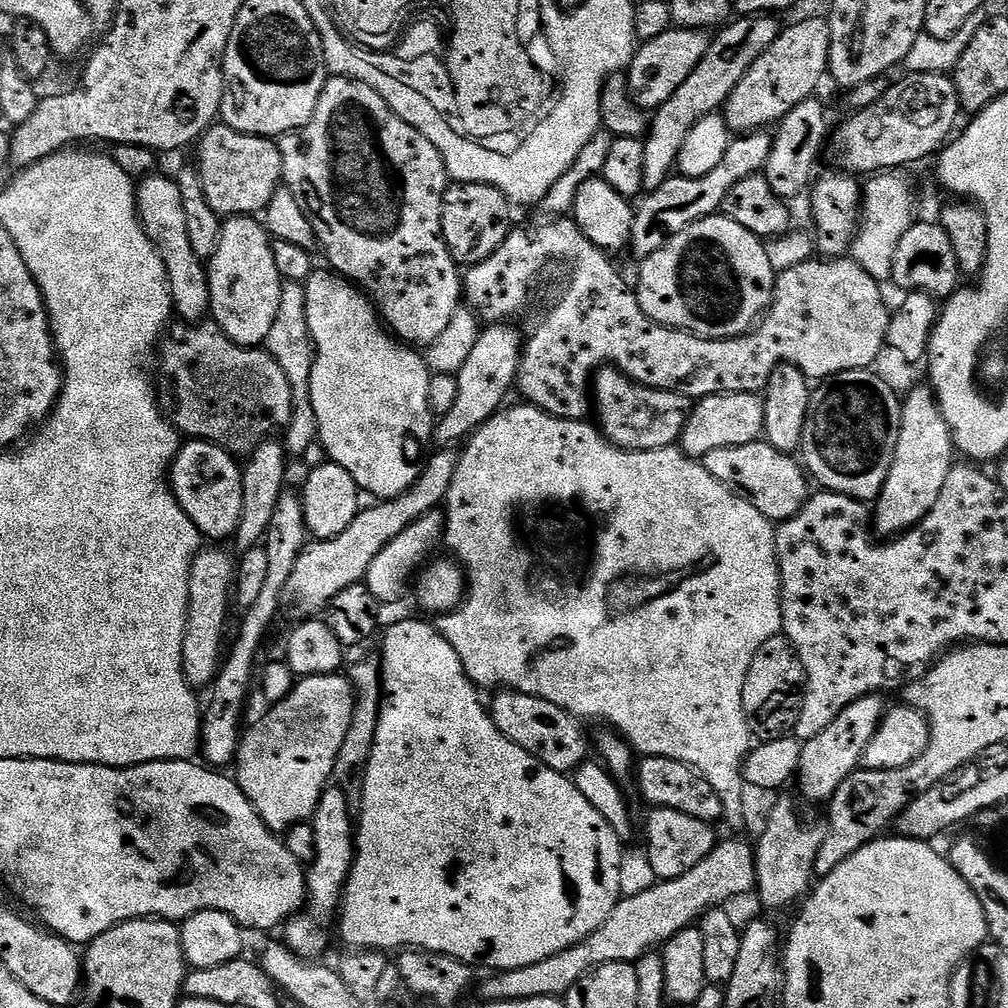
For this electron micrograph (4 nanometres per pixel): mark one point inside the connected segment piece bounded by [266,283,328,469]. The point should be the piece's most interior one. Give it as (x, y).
(289, 342)

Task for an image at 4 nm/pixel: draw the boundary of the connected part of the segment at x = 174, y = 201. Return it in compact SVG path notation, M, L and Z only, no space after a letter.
M149 174L136 184L136 213L140 215L140 225L155 246L156 253L162 258L162 266L166 266L168 289L172 299L172 311L185 324L201 323L211 313L210 286L208 285L208 269L205 261L194 254L190 246L190 230L186 227L186 210L182 203L182 190L178 190L175 179L171 175Z

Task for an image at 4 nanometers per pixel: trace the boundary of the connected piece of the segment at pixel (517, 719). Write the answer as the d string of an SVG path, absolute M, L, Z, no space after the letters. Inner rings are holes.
M500 690L490 700L490 711L492 721L522 750L534 754L538 762L550 766L550 770L558 770L565 774L575 772L576 767L590 756L590 740L584 737L581 721L571 716L564 708L554 706L554 702L546 702L537 696L513 692L511 690Z

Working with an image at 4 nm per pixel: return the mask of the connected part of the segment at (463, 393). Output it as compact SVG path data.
M492 322L481 331L474 350L468 352L466 362L455 373L458 382L458 399L450 409L450 414L439 417L434 428L434 440L440 446L452 446L471 437L477 428L505 407L508 391L513 391L520 374L522 355L522 332L508 322Z

